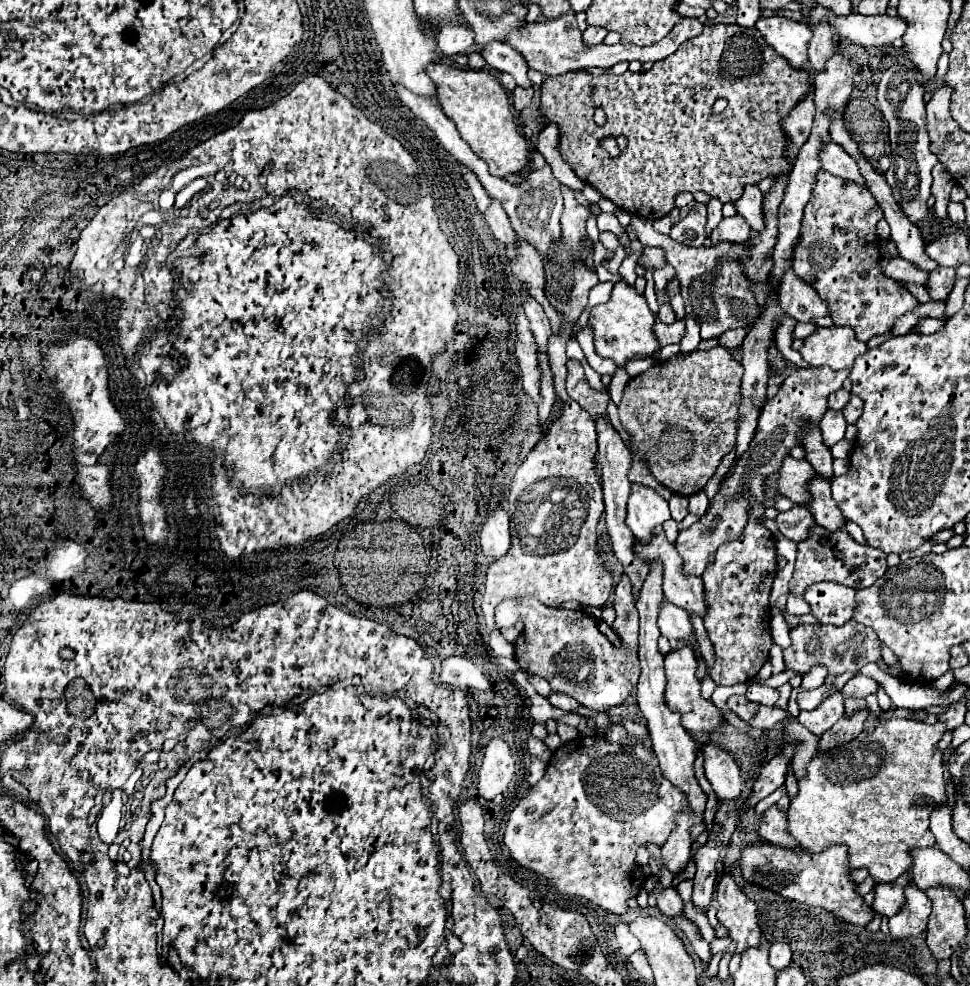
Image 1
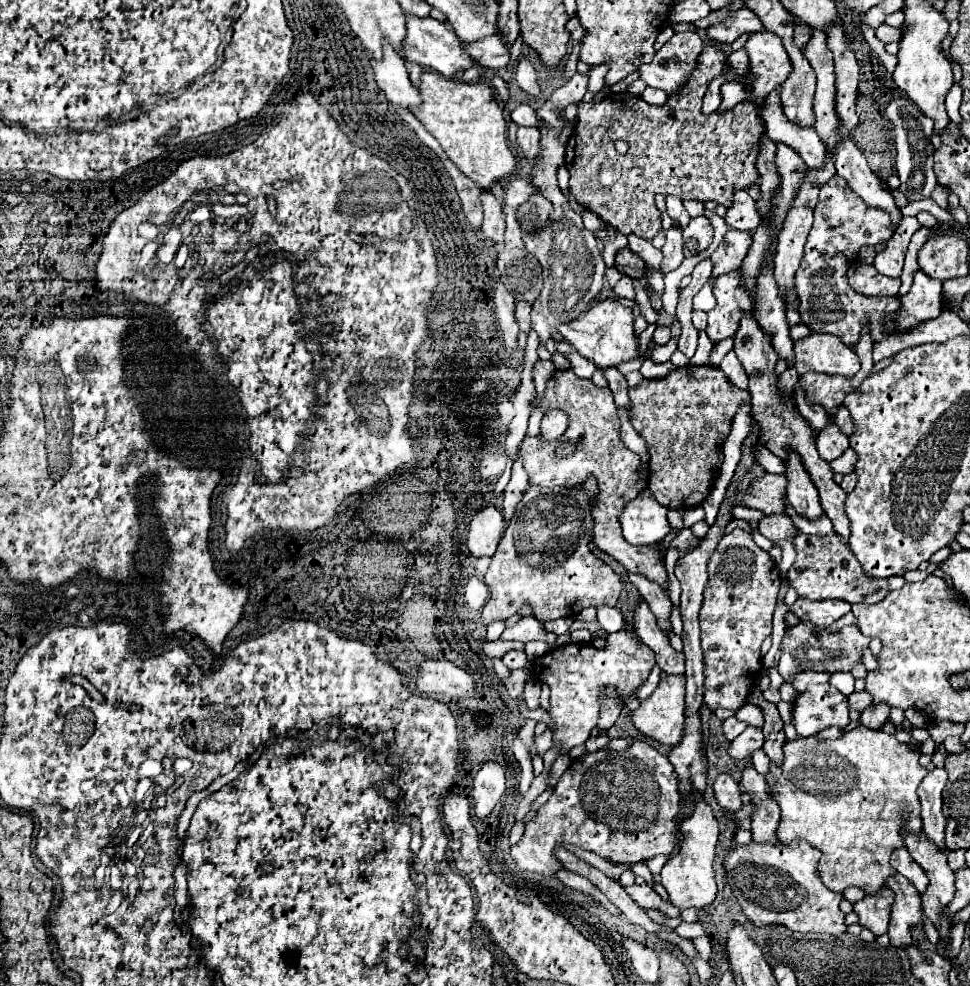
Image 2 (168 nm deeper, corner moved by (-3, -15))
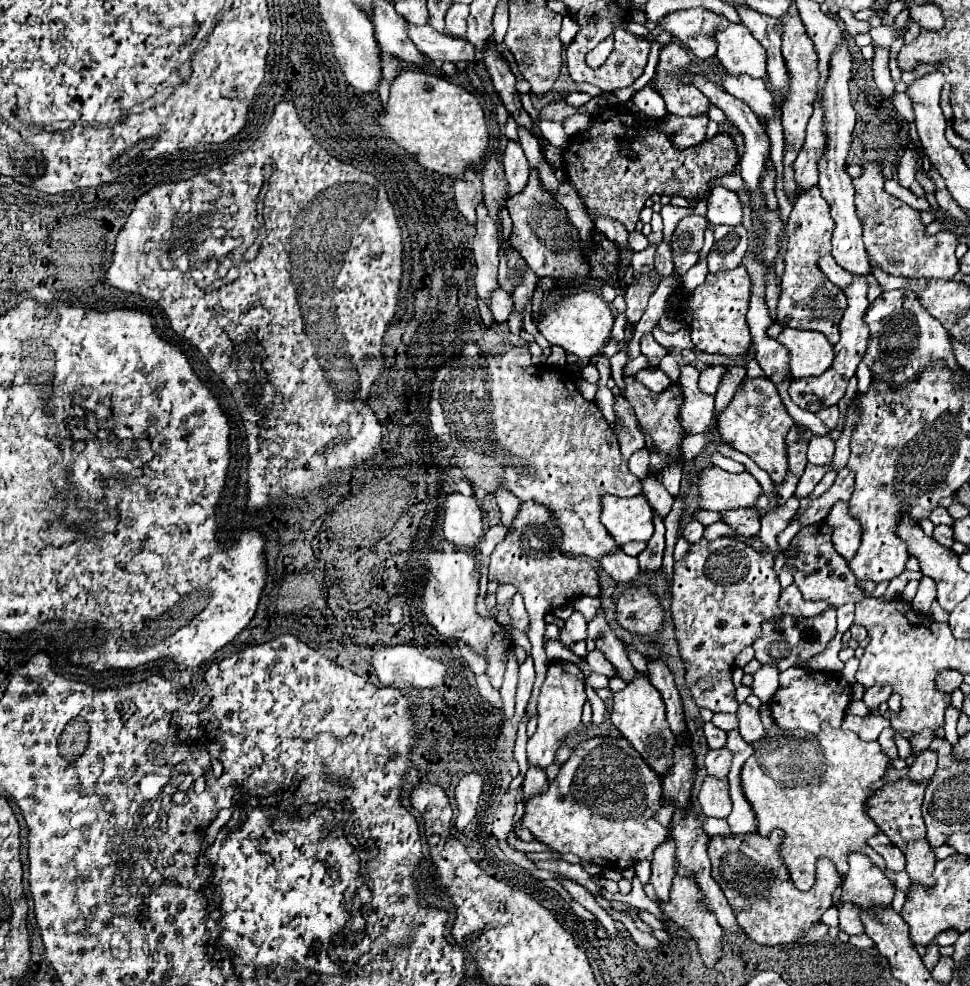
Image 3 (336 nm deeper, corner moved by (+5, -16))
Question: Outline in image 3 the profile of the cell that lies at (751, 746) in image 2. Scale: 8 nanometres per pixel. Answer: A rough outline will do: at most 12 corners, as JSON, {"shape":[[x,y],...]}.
{"shape":[[710,750],[706,770],[710,776],[726,778],[732,752]]}

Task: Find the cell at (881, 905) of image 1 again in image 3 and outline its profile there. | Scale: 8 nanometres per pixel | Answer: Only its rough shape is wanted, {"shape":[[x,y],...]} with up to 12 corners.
{"shape":[[846,902],[840,910],[840,930],[864,934],[860,906]]}

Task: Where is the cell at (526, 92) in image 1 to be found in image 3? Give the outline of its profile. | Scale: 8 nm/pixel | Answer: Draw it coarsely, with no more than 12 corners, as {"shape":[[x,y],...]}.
{"shape":[[518,140],[506,144],[504,170],[510,194],[522,192],[530,164]]}

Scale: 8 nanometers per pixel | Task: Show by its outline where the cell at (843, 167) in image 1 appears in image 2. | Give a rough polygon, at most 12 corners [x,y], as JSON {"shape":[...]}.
{"shape":[[776,91],[760,117],[772,141],[794,149],[808,167],[822,165],[824,143],[814,127],[786,119]]}

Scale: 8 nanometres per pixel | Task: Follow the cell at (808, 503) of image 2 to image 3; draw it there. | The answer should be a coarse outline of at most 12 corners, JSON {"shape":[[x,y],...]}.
{"shape":[[766,376],[718,416],[720,438],[774,484],[786,476],[794,420]]}

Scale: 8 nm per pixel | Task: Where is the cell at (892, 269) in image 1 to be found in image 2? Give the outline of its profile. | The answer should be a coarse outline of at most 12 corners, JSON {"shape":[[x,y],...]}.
{"shape":[[852,263],[848,283],[862,295],[896,295],[900,279]]}

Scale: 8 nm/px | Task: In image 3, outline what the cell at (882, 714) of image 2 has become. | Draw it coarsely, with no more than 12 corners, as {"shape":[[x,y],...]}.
{"shape":[[872,686],[864,694],[868,710],[876,710],[890,698],[890,686]]}

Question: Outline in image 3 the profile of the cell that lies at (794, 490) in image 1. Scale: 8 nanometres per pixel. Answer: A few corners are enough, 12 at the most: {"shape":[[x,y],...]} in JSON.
{"shape":[[702,472],[700,508],[754,508],[762,486],[748,472]]}

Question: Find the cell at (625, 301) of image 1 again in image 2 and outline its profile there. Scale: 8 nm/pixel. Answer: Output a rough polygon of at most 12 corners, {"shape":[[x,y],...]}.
{"shape":[[596,301],[558,333],[600,369],[638,357],[632,309]]}

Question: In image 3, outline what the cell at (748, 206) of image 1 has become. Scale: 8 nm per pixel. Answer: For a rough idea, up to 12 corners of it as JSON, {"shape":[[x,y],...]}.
{"shape":[[714,186],[708,220],[718,226],[742,224],[736,192]]}

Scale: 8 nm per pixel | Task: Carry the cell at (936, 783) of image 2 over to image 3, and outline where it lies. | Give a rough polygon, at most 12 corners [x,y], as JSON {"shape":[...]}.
{"shape":[[926,750],[910,766],[910,782],[928,784],[938,756]]}

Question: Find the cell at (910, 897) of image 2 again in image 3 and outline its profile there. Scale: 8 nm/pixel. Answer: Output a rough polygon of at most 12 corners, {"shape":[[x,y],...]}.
{"shape":[[850,854],[842,900],[888,908],[896,886],[864,854]]}

